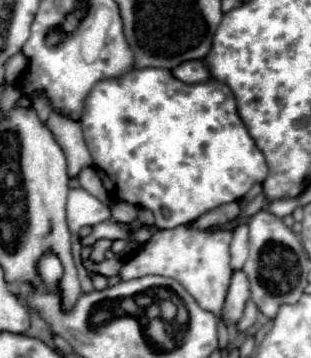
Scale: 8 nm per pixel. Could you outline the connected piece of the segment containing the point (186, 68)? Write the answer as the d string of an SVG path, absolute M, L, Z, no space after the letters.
M202 60L196 62L182 62L180 66L176 66L176 70L172 70L174 78L178 78L184 84L196 84L196 82L204 82L210 78L208 68L204 66Z

